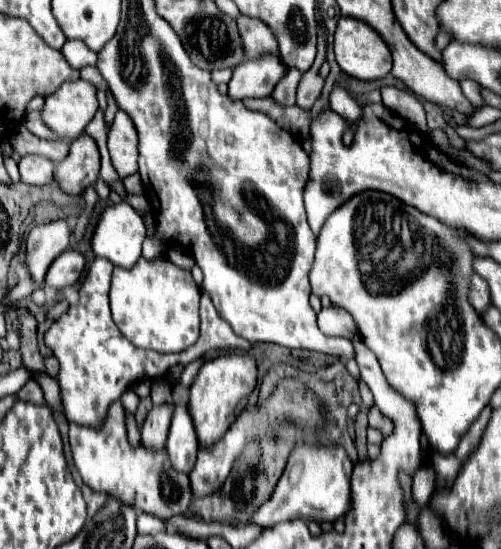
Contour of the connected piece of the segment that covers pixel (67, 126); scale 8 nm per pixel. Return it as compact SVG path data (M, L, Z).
M88 81L64 83L56 93L46 97L42 119L64 141L80 137L98 111L96 87Z

